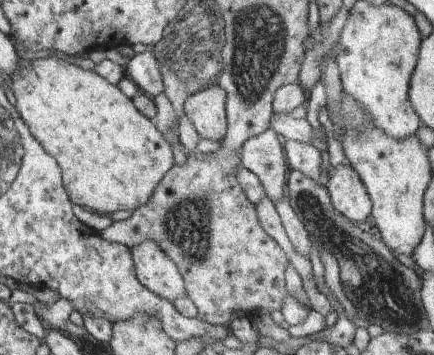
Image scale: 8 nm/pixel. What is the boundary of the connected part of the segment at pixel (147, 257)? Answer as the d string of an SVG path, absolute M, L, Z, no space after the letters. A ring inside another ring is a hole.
M144 240L142 244L132 246L130 254L141 286L170 302L187 294L177 266L154 240Z

